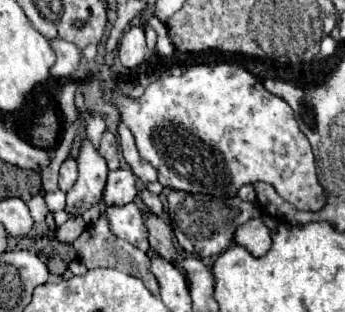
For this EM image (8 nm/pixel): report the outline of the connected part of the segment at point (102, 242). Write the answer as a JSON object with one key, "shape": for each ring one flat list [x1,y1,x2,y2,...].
{"shape":[[100,216,96,224,88,226,72,244,74,244,76,252,78,252,80,262,82,262,86,268,120,268,120,270,124,270,124,272,140,278,154,296,160,294,160,286,158,286,154,274,150,272,150,258,148,258,148,254,144,254,142,250,134,248,132,244,126,244,126,240,116,238,116,236,110,232,110,224,108,224,108,220,106,220,104,216]]}

